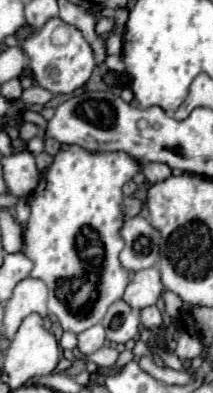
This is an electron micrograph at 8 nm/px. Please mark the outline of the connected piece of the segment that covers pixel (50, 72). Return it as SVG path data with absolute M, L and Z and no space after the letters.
M60 17L50 19L40 31L36 31L32 37L28 37L22 43L22 49L26 51L26 55L30 59L30 69L32 69L34 79L36 79L36 83L40 87L48 89L54 95L58 95L58 93L74 93L76 89L84 87L84 83L90 79L96 61L88 41L84 39L84 35L80 35L78 27L68 29L70 39L64 45L54 45L52 43L52 33L54 33L56 27L68 27L68 25Z

